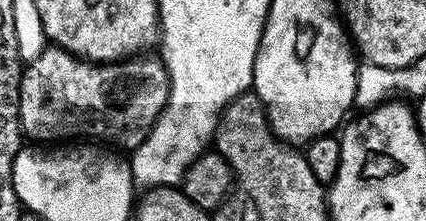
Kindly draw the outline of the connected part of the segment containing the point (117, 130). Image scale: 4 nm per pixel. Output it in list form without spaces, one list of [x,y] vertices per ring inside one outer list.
[[[45,46],[36,58],[27,61],[20,77],[20,131],[32,142],[72,142],[77,138],[87,138],[116,150],[134,150],[152,133],[154,122],[160,117],[169,94],[166,66],[163,59],[156,57],[155,60],[152,54],[97,64],[70,54],[64,48]]]

